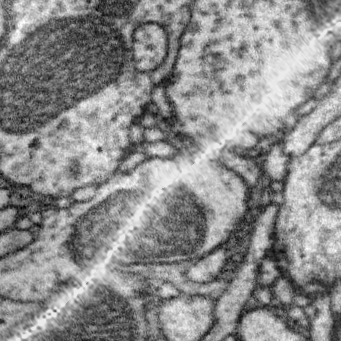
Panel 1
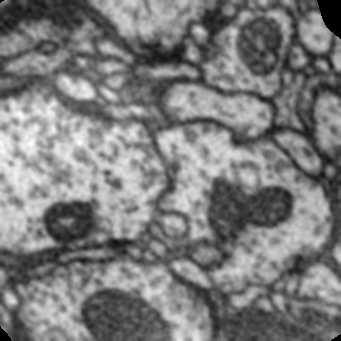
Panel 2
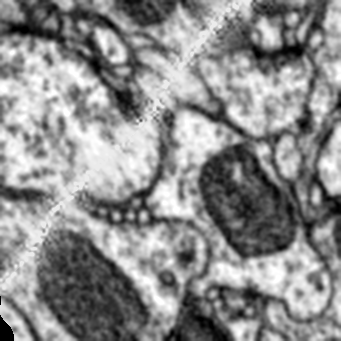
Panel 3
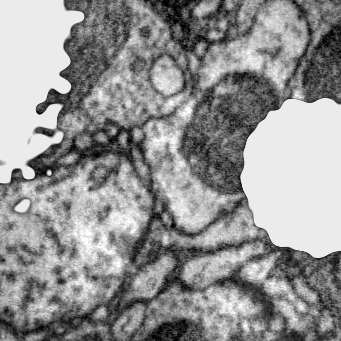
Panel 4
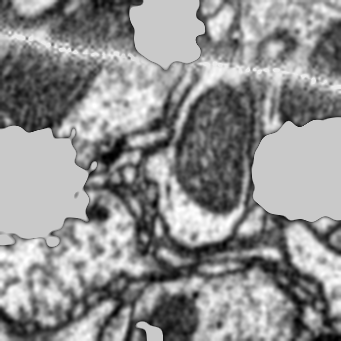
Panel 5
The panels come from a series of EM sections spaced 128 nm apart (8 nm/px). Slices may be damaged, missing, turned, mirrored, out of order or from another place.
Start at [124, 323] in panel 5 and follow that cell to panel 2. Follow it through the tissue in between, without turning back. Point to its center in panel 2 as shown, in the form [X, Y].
[75, 87]

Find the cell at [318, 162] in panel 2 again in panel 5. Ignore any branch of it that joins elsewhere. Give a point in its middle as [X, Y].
[252, 222]

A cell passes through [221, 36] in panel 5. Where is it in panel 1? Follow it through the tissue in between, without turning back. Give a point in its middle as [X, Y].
[5, 218]

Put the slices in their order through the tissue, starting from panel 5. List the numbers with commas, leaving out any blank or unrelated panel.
5, 1, 4, 3, 2

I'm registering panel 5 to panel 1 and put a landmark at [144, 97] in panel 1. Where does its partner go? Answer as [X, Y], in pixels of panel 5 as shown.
[82, 145]

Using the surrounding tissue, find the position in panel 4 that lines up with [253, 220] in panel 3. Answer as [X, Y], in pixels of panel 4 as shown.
[238, 107]

